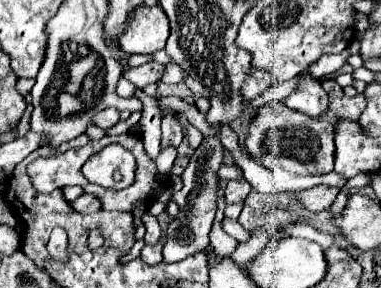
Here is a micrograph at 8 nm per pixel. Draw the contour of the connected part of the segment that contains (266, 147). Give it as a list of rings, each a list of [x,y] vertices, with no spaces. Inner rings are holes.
[[[323,79],[323,89],[329,91],[329,107],[323,115],[315,119],[307,119],[307,115],[289,109],[281,101],[271,101],[265,107],[261,107],[259,113],[253,117],[255,129],[251,129],[245,139],[245,151],[249,153],[249,157],[269,171],[289,171],[293,175],[331,173],[335,161],[333,121],[339,121],[341,117],[357,121],[361,111],[365,109],[365,97],[363,95],[347,97],[335,79]],[[267,129],[283,129],[283,131],[267,131]]]

